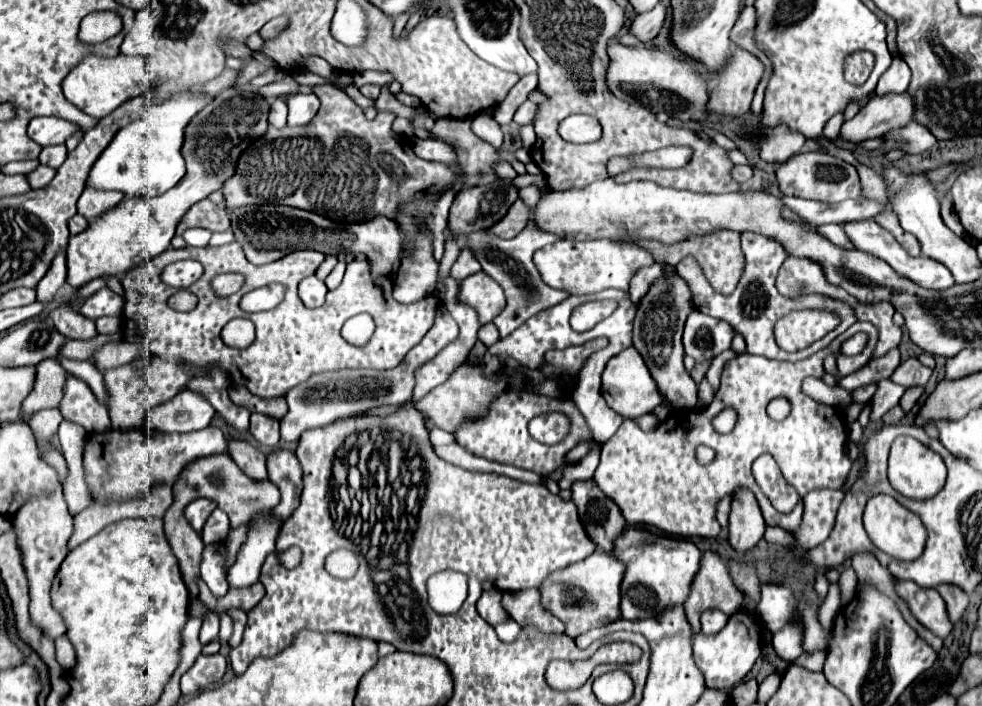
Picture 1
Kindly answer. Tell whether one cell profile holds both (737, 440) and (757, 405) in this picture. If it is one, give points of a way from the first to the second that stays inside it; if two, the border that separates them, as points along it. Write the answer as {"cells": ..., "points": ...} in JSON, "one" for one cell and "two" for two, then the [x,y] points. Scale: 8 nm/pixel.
{"cells":"one","points":[[751,425]]}

